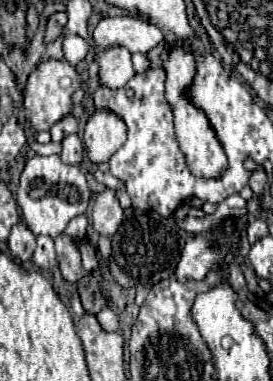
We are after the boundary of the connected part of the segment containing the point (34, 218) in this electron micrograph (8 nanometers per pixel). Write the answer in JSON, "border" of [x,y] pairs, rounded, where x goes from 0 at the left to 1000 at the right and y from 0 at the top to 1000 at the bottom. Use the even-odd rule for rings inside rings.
{"border":[[[128,407],[92,428],[92,444],[77,454],[77,480],[62,496],[62,533],[84,554],[84,580],[128,617],[187,617],[209,622],[238,606],[245,585],[311,559],[326,543],[333,501],[311,475],[311,459],[275,433],[238,433],[209,407],[150,412]]]}

